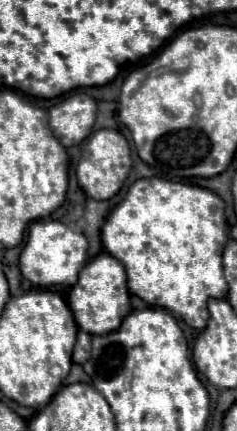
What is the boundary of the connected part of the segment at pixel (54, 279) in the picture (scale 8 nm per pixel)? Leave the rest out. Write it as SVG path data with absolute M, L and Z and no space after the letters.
M35 221L29 227L27 243L19 255L21 275L39 287L75 285L77 275L87 261L87 247L83 233L73 233L59 221Z

